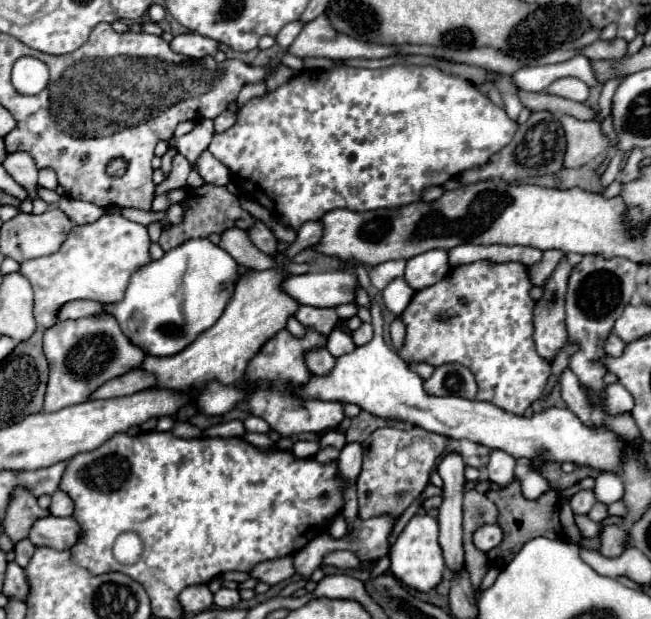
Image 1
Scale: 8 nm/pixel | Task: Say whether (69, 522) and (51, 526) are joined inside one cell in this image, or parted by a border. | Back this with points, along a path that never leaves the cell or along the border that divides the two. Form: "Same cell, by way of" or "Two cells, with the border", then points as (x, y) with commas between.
Same cell, by way of (60, 524)

